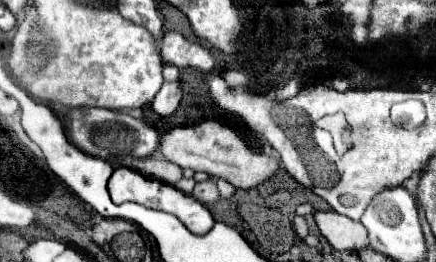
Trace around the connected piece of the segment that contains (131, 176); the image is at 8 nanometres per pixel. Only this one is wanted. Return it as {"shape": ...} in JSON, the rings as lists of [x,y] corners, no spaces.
{"shape":[[[118,167],[114,169],[112,177],[108,179],[108,191],[110,191],[110,197],[116,205],[120,203],[126,203],[126,201],[132,201],[132,203],[138,203],[138,205],[144,205],[148,209],[158,209],[158,211],[166,211],[166,213],[172,213],[176,215],[192,233],[196,235],[202,235],[202,233],[208,233],[214,225],[214,217],[210,215],[210,211],[198,203],[194,197],[190,195],[184,195],[182,191],[174,189],[172,185],[166,185],[158,179],[148,179],[144,175],[140,175],[138,171],[132,171],[128,167]]]}

